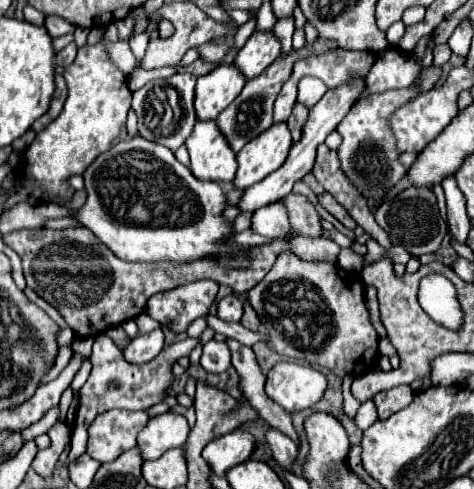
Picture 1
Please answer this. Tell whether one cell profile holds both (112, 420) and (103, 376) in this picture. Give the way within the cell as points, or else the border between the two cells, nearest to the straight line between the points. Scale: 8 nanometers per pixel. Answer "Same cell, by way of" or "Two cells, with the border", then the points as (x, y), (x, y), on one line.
Two cells, with the border (87, 452), (87, 432), (96, 417), (111, 410), (133, 412), (146, 410)

